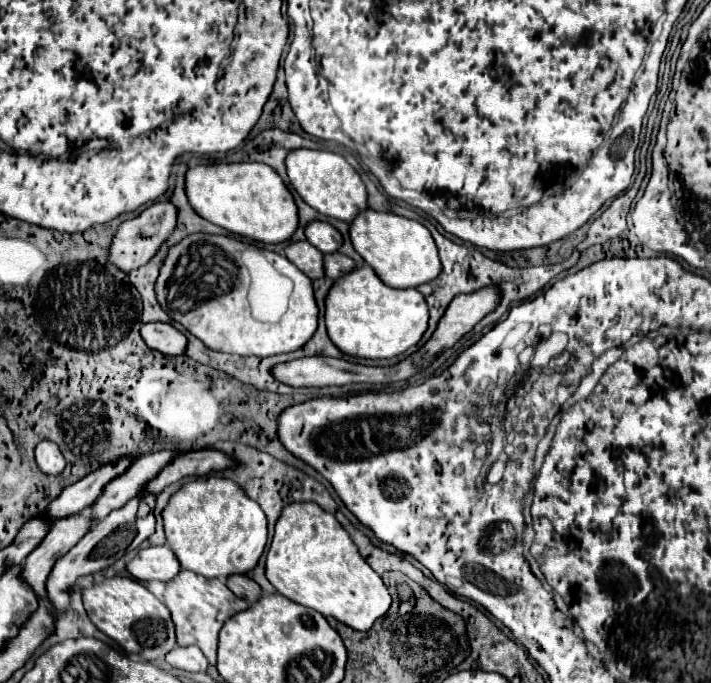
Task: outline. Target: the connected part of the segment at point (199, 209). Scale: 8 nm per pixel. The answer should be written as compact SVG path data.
M265 164L191 166L185 174L185 194L191 208L211 224L259 242L285 242L297 228L297 206L283 180Z

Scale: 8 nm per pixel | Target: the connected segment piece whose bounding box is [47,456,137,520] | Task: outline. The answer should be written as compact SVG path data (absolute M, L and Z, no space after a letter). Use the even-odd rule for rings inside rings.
M125 456L125 460L119 460L117 464L105 464L105 468L97 468L97 472L91 472L79 482L67 486L61 492L61 496L47 506L49 518L57 520L57 518L83 512L85 508L89 508L93 500L97 500L97 496L101 494L101 488L109 484L107 480L113 480L113 476L121 476L121 472L125 472L125 468L129 468L129 464L135 458L137 456Z

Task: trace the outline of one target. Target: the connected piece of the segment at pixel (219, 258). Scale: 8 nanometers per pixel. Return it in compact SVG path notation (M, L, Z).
M189 234L165 254L155 284L157 302L179 322L185 330L197 336L205 346L217 352L229 354L257 354L259 358L293 352L301 348L317 330L317 304L313 298L311 280L293 266L285 256L269 252L269 260L277 266L277 272L289 276L295 282L295 290L289 300L287 312L279 322L259 322L251 316L247 292L251 288L251 276L241 262L241 242L231 236L215 234Z

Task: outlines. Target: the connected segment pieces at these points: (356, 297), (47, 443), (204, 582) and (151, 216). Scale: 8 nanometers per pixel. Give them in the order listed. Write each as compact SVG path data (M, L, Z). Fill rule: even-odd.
M369 266L335 280L325 298L325 324L333 344L349 356L357 358L393 358L415 346L427 330L429 310L425 298L415 290L395 290L383 284Z
M43 440L37 444L35 460L45 474L59 474L65 468L65 458L57 444L53 444L51 440Z
M181 570L173 580L167 582L163 602L169 608L177 630L177 644L181 648L199 646L209 664L217 662L219 630L225 624L225 620L247 608L247 602L237 598L221 578L205 578L189 570Z
M155 202L149 208L145 208L139 216L125 220L123 224L119 224L119 228L107 248L107 262L125 274L129 274L131 270L137 270L141 264L147 264L149 258L165 242L165 238L173 232L175 218L177 218L177 210L171 202Z

